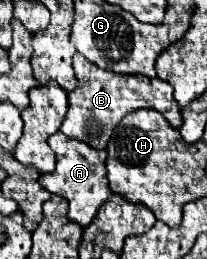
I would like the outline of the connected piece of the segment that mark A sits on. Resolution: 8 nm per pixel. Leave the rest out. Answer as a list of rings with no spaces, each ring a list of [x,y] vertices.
[[[61,131],[53,133],[47,143],[57,155],[57,167],[53,173],[45,173],[39,177],[39,183],[55,195],[63,195],[69,201],[69,219],[79,223],[81,227],[87,227],[89,221],[95,219],[95,213],[99,207],[111,197],[111,189],[105,177],[105,149],[91,149],[85,141],[71,141],[69,137],[63,137]]]

